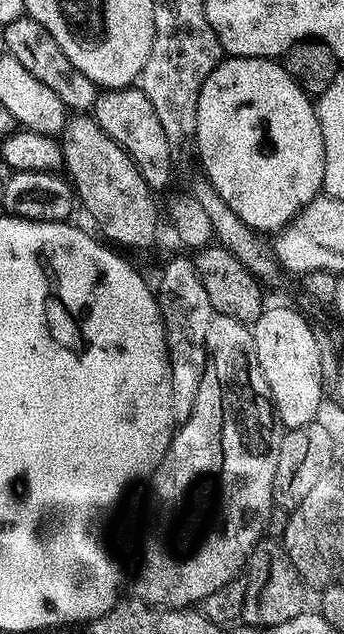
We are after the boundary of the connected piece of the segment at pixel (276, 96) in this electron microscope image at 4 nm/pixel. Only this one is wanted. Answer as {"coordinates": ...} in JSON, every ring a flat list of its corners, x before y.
{"coordinates":[[232,56,224,58,208,74,204,86,200,90,200,102,196,110,196,130,194,131,194,140,198,144,198,156,202,159,201,171,216,186,216,194,232,206,232,210,248,227,257,230,259,233,273,233,275,230,281,230,298,215,298,211,308,202,312,202,322,192,322,179,324,178,324,134,320,130,318,121,318,109,315,101,307,96,305,90,298,85,289,74,285,67,277,59,267,58,265,56]]}

